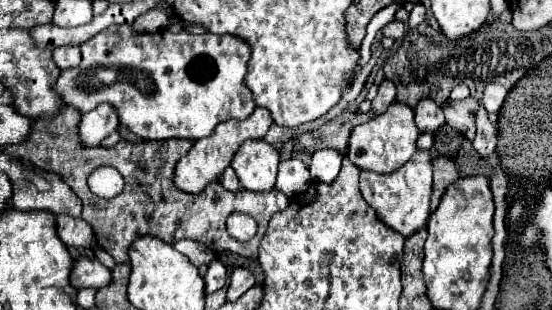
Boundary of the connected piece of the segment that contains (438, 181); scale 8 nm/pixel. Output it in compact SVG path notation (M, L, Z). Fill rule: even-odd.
M436 157L436 159L432 161L432 165L434 165L434 191L432 191L430 209L436 211L436 207L438 207L440 199L442 199L442 195L444 195L446 187L448 187L450 183L454 183L460 175L458 175L458 171L456 171L454 161L448 159L448 157Z

